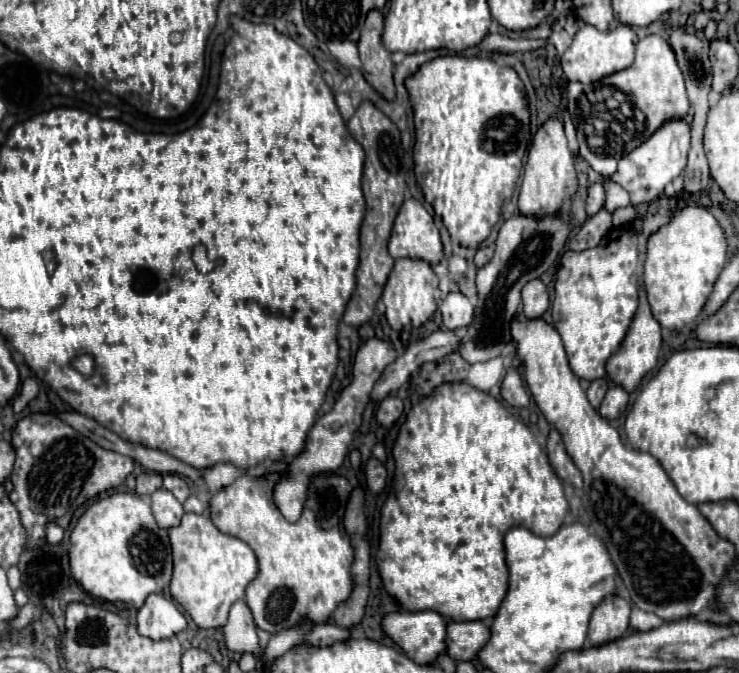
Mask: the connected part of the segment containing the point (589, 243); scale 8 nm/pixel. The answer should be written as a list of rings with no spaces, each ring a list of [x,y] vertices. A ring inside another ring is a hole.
[[[607,210],[597,212],[595,216],[591,216],[579,230],[579,234],[575,238],[571,238],[569,248],[571,250],[587,250],[587,248],[595,248],[601,238],[611,230],[611,214]]]

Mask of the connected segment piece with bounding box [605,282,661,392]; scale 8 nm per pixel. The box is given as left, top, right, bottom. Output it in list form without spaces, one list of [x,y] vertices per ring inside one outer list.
[[[639,282],[639,308],[633,316],[633,322],[629,326],[629,332],[625,336],[625,340],[621,342],[621,346],[615,350],[613,356],[609,356],[607,364],[605,364],[605,370],[607,370],[607,376],[615,382],[623,382],[623,388],[627,392],[633,392],[643,376],[653,370],[657,366],[657,356],[659,356],[659,348],[661,348],[661,326],[659,322],[653,318],[651,314],[651,308],[649,308],[649,302],[647,302],[647,294],[645,294],[645,288],[643,284]]]

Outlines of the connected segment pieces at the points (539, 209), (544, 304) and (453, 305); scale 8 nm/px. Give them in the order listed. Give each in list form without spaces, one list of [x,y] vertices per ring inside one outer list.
[[[551,116],[543,126],[539,126],[533,144],[529,148],[523,184],[519,192],[519,212],[537,216],[557,214],[571,200],[575,188],[577,188],[577,174],[567,136],[563,132],[563,122],[557,116]]]
[[[531,280],[523,288],[523,316],[539,318],[549,308],[549,290],[541,280]]]
[[[461,292],[449,294],[449,296],[441,302],[439,310],[441,310],[441,314],[443,314],[443,324],[445,324],[449,330],[465,328],[465,326],[471,324],[471,320],[473,320],[473,306],[471,306],[471,302],[469,302]]]

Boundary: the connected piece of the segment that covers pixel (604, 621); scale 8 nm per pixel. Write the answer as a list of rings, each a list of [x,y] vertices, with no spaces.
[[[607,596],[591,614],[589,622],[589,640],[593,646],[621,638],[629,628],[631,604],[621,596]]]

